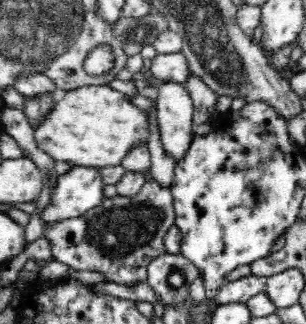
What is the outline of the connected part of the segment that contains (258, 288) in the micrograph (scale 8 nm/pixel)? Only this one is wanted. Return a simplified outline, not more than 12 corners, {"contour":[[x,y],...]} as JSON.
{"contour":[[250,274],[225,282],[212,302],[245,303],[265,293],[266,278]]}

